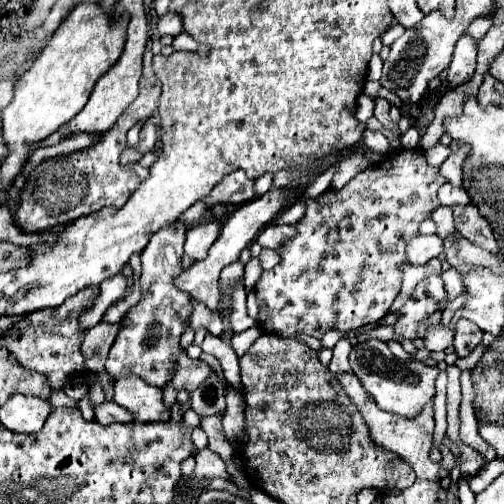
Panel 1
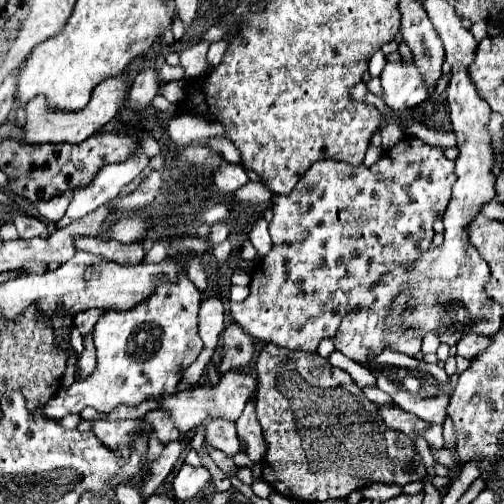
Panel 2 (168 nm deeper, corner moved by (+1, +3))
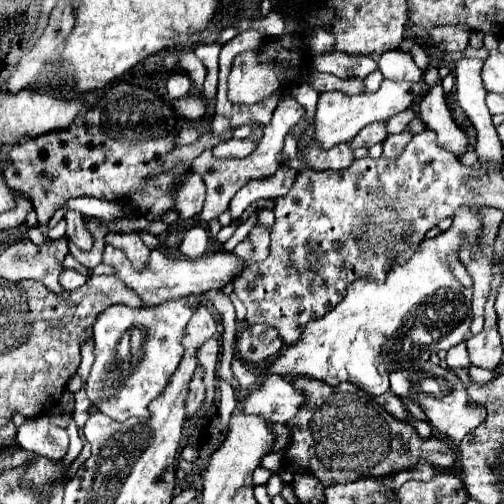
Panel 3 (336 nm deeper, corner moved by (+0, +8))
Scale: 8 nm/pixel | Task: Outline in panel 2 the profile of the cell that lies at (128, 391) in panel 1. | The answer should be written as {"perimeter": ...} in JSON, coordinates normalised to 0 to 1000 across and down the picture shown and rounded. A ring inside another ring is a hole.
{"perimeter":[[[450,736],[438,752],[438,760],[431,760],[427,768],[407,764],[407,768],[383,768],[379,776],[363,776],[355,784],[327,784],[315,788],[319,796],[319,812],[335,815],[351,851],[359,859],[371,859],[375,851],[395,847],[407,831],[450,831],[450,835],[470,835],[482,819],[482,808],[494,792],[506,788],[506,772],[510,772],[510,752],[502,744],[486,744],[486,740],[470,740],[470,736]]]}

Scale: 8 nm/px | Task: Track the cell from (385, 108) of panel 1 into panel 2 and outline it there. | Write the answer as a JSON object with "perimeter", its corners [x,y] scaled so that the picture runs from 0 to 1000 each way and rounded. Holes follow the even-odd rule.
{"perimeter":[[[764,244],[764,252],[756,256],[756,272],[760,272],[760,296],[772,300],[780,296],[804,268],[796,260],[796,248],[788,244]]]}

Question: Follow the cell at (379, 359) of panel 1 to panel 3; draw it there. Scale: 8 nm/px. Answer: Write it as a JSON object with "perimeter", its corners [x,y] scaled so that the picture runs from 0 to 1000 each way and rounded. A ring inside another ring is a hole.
{"perimeter":[[[853,714],[821,718],[821,734],[774,738],[774,774],[798,794],[817,794],[821,802],[829,802],[845,817],[849,837],[865,849],[865,857],[897,869],[901,877],[913,877],[940,845],[948,845],[964,829],[960,810],[933,802],[933,790],[925,786],[925,766],[913,758],[913,750]]]}

